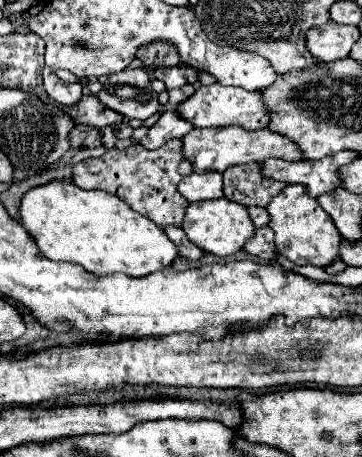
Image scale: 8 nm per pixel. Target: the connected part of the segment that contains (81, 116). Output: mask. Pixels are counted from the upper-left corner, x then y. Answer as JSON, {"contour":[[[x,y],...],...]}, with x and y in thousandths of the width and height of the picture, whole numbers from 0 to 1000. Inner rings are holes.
{"contour":[[[229,208],[224,221],[185,243],[207,269],[229,269],[246,278],[296,278],[312,269],[334,269],[340,252],[296,239],[262,208]]]}

